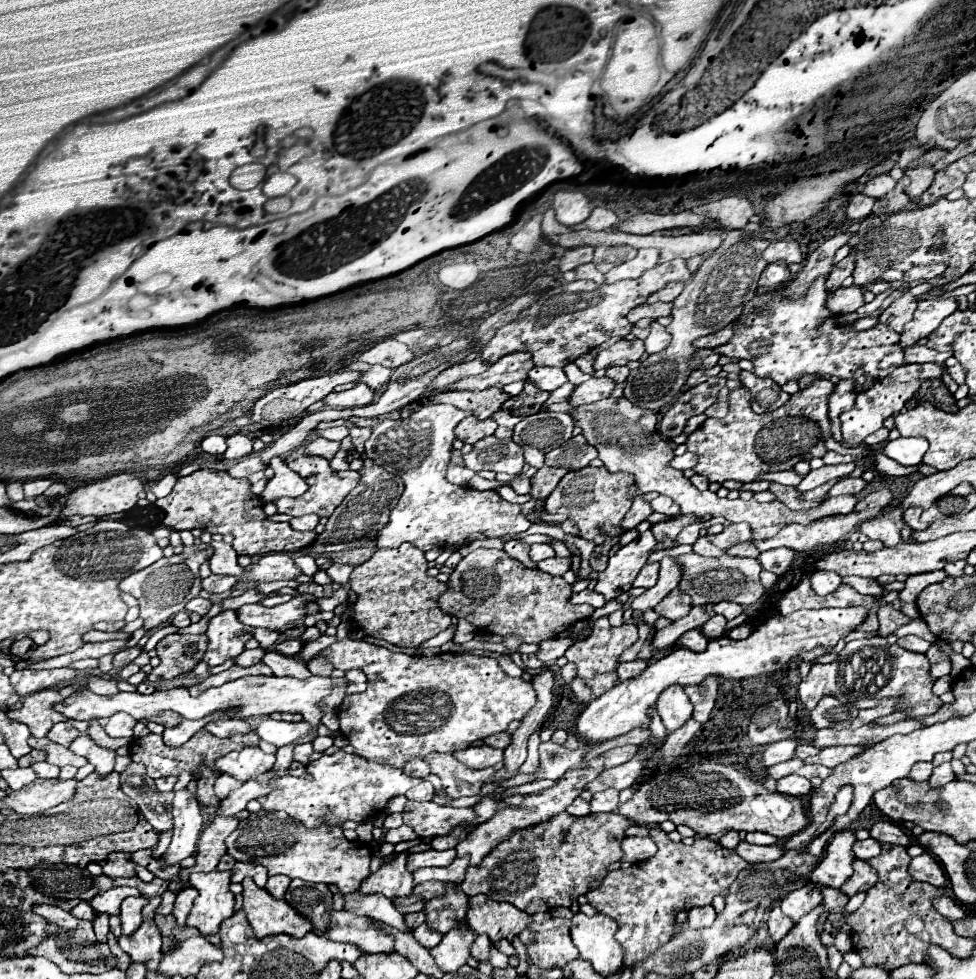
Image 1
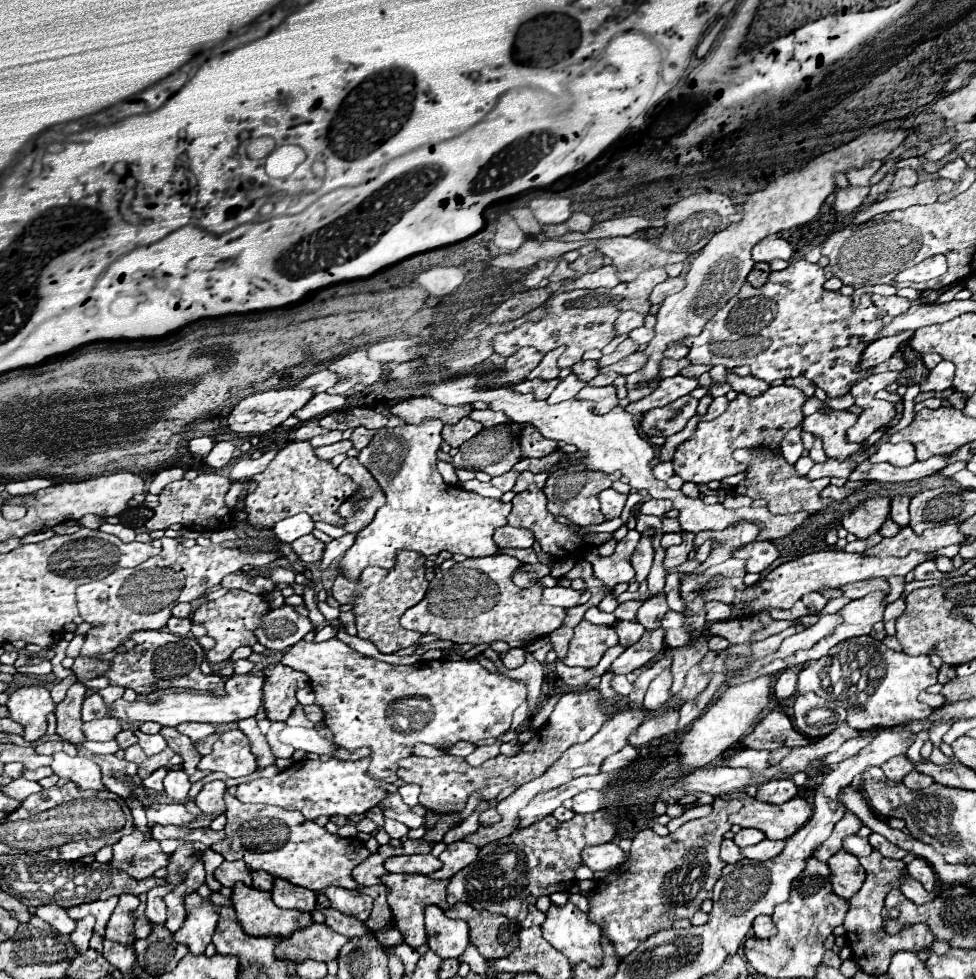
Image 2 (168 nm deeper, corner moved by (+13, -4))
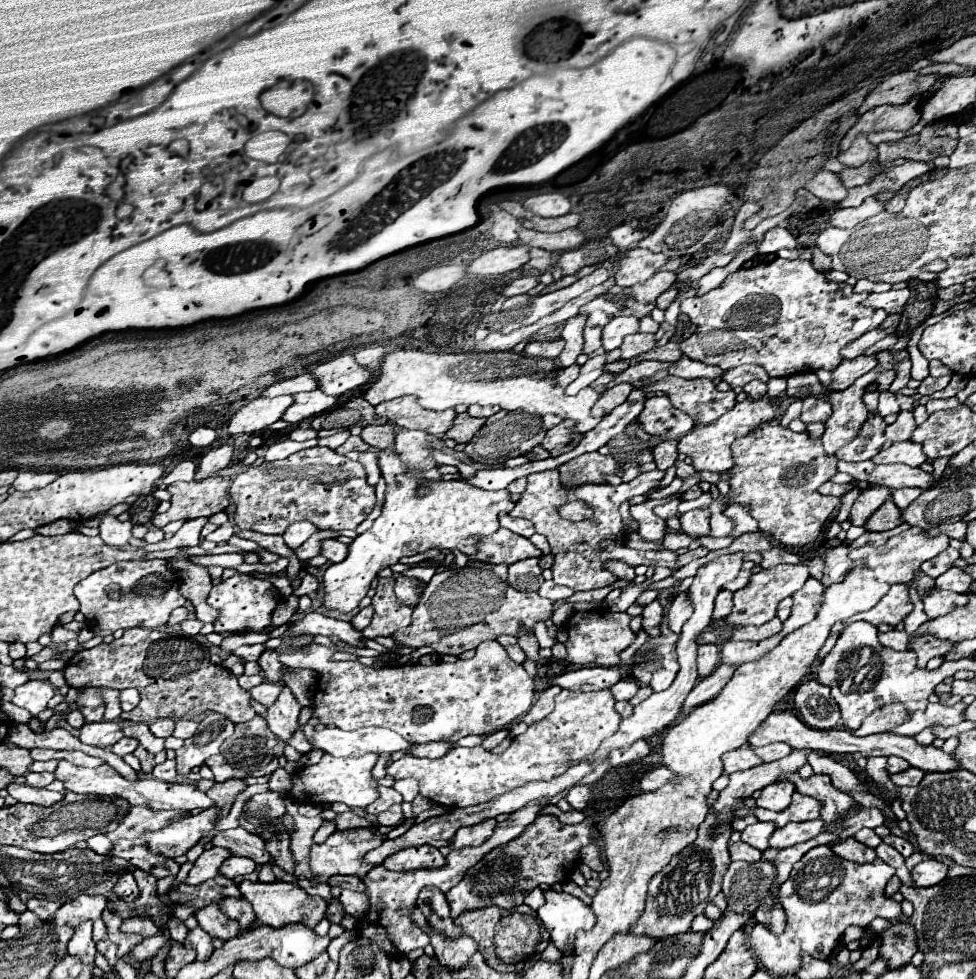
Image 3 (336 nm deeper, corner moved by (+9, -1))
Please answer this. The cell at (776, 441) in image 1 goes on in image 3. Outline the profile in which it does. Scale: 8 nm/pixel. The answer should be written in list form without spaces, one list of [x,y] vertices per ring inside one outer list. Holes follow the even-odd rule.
[[[746,399],[742,403],[736,403],[736,407],[732,411],[728,411],[726,415],[722,415],[718,421],[710,423],[710,425],[696,425],[688,435],[684,435],[678,441],[678,451],[692,457],[692,467],[694,469],[708,469],[714,473],[724,473],[730,471],[734,465],[734,459],[730,455],[730,445],[748,435],[754,427],[758,427],[760,423],[766,423],[770,419],[774,419],[774,411],[780,407],[780,401],[774,399]]]

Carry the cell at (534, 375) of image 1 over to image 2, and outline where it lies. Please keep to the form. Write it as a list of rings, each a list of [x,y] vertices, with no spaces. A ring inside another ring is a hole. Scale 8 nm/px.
[[[564,346],[548,352],[542,362],[528,374],[528,380],[534,380],[534,378],[540,378],[540,380],[554,380],[558,376],[558,366],[556,366],[556,360],[560,358],[560,354],[564,352]]]

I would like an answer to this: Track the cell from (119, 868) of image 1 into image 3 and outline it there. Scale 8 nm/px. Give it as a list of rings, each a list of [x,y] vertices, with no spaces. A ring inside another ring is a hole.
[[[210,807],[198,815],[170,823],[158,831],[148,831],[142,835],[142,841],[146,841],[152,851],[176,859],[180,855],[186,855],[202,839],[204,833],[212,831],[218,819],[220,819],[220,809]]]

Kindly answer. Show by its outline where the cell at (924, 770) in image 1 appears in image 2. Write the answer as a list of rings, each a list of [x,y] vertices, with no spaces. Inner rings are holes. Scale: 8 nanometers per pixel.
[[[900,754],[900,756],[890,758],[888,762],[884,762],[884,764],[882,764],[882,770],[884,770],[884,774],[886,774],[890,780],[902,782],[902,778],[904,778],[908,772],[914,770],[914,764],[906,758],[906,754]]]

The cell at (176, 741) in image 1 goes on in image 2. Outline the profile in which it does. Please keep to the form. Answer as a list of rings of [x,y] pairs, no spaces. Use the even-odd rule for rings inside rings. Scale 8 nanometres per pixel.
[[[138,730],[136,736],[138,736],[138,744],[142,746],[142,750],[144,750],[148,756],[154,756],[154,754],[162,752],[162,750],[168,746],[166,740],[164,740],[160,734],[150,736],[150,734],[142,734],[142,732]]]

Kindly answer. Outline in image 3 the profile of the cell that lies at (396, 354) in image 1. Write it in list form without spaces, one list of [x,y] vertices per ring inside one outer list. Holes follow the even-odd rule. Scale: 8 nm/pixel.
[[[350,353],[332,357],[320,363],[316,369],[312,369],[312,377],[318,379],[320,391],[324,391],[326,395],[334,395],[334,397],[362,387],[364,383],[370,381],[372,375],[374,373],[360,367]]]

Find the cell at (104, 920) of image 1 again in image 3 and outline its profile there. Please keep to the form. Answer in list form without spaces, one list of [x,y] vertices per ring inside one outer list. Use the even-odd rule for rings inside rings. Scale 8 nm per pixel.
[[[90,921],[80,923],[80,925],[74,929],[74,935],[72,935],[72,939],[68,941],[66,951],[68,951],[68,955],[72,955],[72,957],[80,957],[84,963],[94,963],[96,943],[92,941],[92,923],[90,923]]]

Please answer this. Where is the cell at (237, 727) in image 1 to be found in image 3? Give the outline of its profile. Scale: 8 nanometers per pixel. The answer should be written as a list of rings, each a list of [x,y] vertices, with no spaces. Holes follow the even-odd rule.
[[[178,719],[178,721],[176,721],[176,729],[174,729],[172,735],[180,737],[180,739],[188,739],[188,737],[192,737],[192,735],[196,733],[196,727],[198,727],[198,723],[192,721],[192,719],[190,719],[190,721]]]

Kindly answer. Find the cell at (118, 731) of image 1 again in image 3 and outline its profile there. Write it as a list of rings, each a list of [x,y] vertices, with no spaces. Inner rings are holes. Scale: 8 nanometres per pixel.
[[[100,721],[100,723],[84,723],[78,739],[86,745],[106,749],[114,745],[116,741],[120,741],[122,737],[124,737],[122,729],[116,721]]]

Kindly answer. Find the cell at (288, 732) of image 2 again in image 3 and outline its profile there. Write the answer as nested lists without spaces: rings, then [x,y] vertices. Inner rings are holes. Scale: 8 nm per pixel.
[[[324,727],[322,731],[314,733],[312,745],[324,753],[334,757],[360,757],[364,753],[396,753],[406,751],[410,745],[406,739],[398,737],[390,729],[356,729],[356,731],[342,731],[336,727]]]

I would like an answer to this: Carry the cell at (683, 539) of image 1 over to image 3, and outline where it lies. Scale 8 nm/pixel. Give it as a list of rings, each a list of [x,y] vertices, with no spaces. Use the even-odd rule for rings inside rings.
[[[668,533],[664,537],[664,547],[670,549],[670,551],[678,551],[678,549],[686,549],[690,543],[692,543],[692,537],[688,535],[676,535],[676,533]]]

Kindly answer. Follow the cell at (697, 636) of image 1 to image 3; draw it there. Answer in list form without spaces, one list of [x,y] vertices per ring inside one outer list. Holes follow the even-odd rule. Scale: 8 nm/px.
[[[688,589],[680,591],[668,611],[668,619],[670,619],[670,629],[674,633],[680,633],[682,625],[690,619],[692,615],[692,603],[688,603]]]

